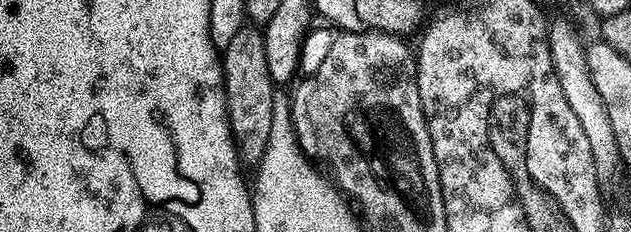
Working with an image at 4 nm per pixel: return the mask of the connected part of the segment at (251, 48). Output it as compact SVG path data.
M244 26L240 30L240 34L236 34L232 38L232 42L228 42L226 48L221 49L220 59L222 61L222 81L226 87L226 116L230 120L230 134L234 137L234 150L243 165L257 166L264 158L264 150L268 150L268 134L272 134L272 110L274 109L274 97L276 95L276 85L274 79L268 74L268 56L264 54L264 38L262 32L254 26Z

